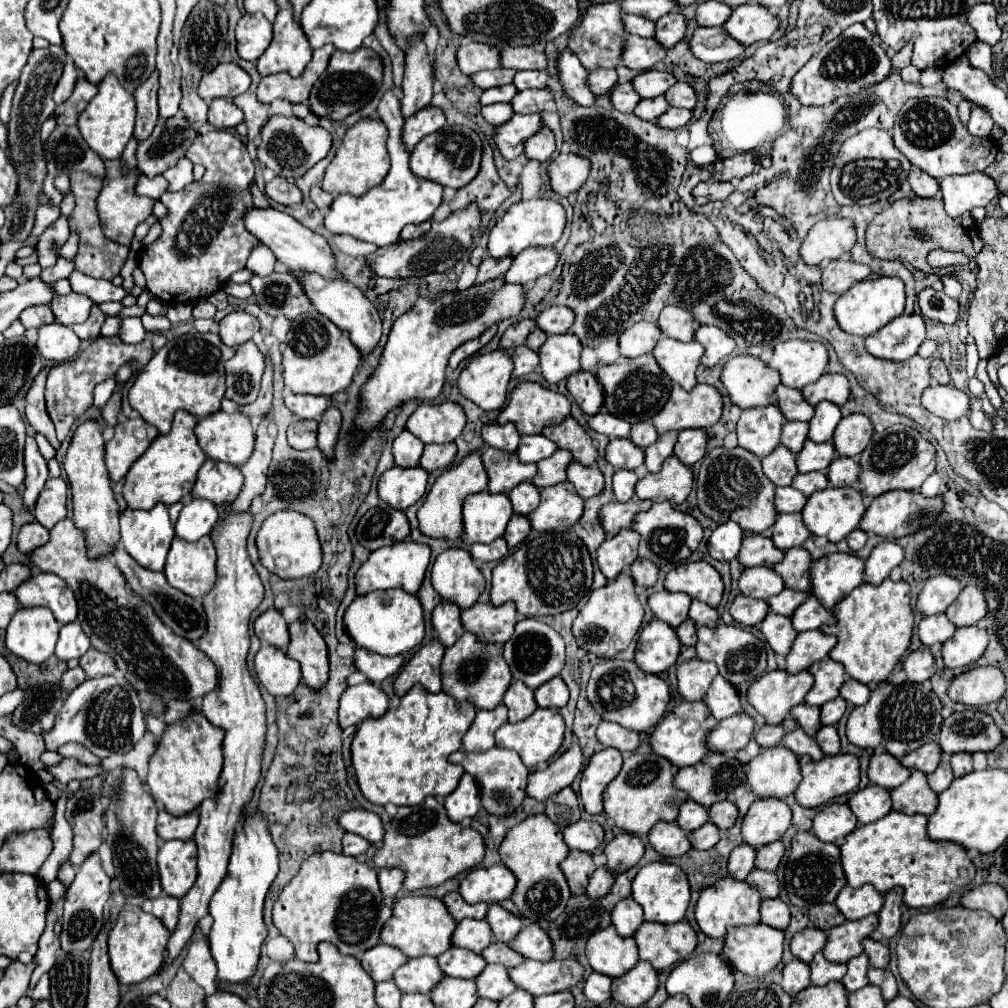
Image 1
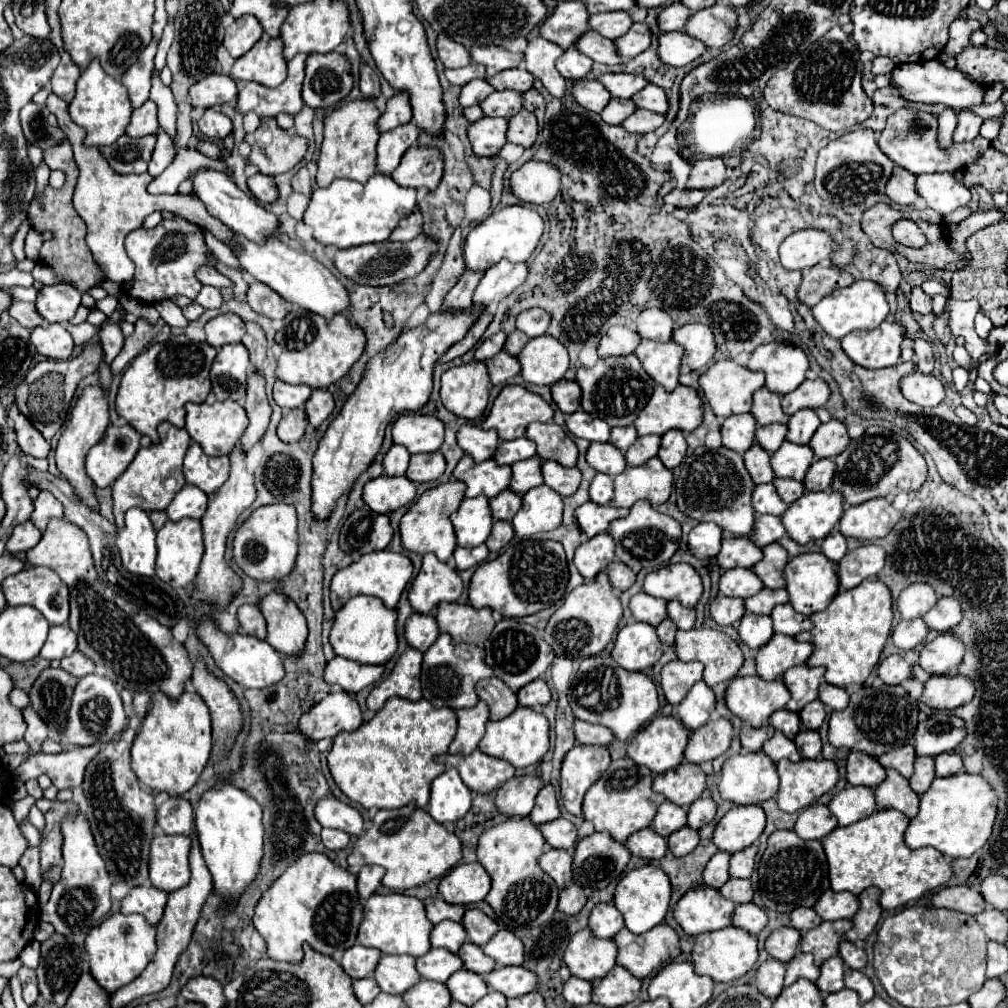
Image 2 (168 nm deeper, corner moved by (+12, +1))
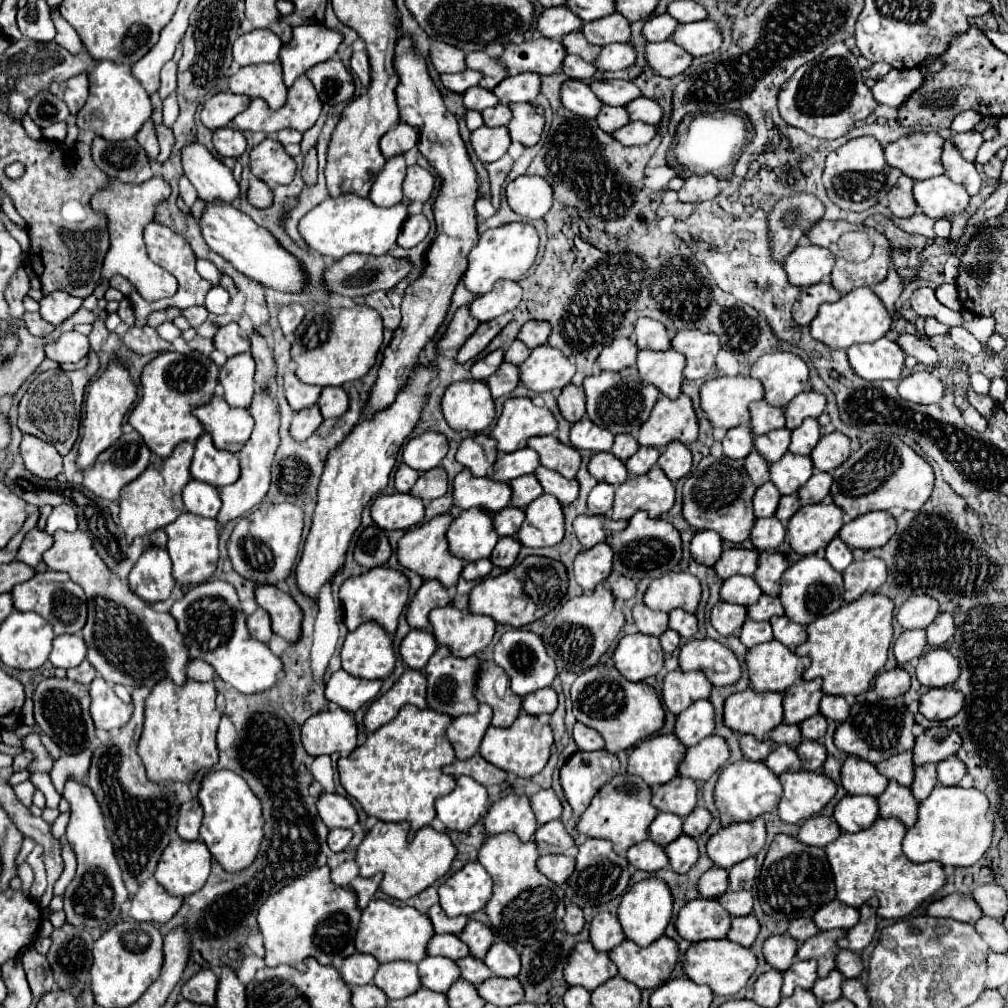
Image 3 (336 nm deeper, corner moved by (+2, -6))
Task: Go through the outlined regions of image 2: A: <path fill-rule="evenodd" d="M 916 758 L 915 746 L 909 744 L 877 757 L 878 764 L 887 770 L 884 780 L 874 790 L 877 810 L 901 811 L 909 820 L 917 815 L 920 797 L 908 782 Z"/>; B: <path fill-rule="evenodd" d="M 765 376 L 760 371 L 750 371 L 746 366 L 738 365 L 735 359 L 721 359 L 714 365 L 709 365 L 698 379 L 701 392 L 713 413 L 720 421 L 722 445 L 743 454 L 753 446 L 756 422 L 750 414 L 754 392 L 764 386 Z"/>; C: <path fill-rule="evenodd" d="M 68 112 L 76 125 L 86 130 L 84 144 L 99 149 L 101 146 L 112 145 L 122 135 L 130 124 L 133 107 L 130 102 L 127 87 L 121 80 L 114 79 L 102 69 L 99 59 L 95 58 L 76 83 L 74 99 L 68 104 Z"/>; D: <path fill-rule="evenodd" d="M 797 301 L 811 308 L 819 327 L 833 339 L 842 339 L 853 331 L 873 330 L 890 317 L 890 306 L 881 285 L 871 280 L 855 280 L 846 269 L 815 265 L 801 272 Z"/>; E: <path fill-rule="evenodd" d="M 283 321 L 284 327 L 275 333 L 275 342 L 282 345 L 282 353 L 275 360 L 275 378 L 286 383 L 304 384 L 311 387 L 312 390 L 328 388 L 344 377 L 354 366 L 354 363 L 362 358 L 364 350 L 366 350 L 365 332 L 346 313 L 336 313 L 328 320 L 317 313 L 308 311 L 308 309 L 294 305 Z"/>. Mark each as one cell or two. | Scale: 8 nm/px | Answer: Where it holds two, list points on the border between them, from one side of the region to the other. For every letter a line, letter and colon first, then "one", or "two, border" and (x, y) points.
A: two, border (886, 769), (888, 767), (894, 769), (907, 779)
B: two, border (748, 413), (736, 413), (720, 419)
C: one
D: two, border (854, 281), (830, 291), (810, 307)
E: one

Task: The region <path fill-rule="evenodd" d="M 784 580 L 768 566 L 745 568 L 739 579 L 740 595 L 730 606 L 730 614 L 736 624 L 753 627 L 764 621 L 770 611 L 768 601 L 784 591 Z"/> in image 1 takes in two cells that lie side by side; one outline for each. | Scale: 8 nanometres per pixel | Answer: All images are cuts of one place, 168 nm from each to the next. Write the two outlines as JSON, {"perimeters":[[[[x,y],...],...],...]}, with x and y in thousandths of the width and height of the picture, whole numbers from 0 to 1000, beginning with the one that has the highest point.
{"perimeters":[[[[762,562],[739,563],[733,574],[733,585],[738,591],[763,595],[778,586],[778,575]]],[[[736,588],[729,592],[723,604],[730,619],[737,622],[755,619],[764,606],[761,595],[748,594]]]]}

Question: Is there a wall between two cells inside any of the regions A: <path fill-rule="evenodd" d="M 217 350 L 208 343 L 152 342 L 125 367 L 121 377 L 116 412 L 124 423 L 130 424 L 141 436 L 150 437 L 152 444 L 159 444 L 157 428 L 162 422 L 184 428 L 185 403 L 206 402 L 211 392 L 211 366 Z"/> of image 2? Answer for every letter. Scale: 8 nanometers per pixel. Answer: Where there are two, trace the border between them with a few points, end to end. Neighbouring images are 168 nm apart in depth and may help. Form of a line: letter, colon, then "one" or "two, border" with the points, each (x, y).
A: one

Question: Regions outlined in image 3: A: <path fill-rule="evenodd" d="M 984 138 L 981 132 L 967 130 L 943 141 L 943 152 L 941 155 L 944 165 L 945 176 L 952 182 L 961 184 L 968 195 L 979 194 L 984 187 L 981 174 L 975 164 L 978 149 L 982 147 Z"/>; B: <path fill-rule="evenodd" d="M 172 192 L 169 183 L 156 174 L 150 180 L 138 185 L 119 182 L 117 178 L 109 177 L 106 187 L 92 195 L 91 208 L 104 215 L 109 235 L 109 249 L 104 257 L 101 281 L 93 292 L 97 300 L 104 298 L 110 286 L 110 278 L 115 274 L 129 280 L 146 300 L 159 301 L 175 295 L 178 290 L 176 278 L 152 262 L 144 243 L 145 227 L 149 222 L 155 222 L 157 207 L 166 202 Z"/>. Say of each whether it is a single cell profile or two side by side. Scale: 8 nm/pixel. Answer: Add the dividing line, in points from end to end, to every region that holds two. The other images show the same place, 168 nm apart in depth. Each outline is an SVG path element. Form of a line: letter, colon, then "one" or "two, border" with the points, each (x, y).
A: two, border (951, 139), (959, 152), (966, 159), (974, 162)
B: one

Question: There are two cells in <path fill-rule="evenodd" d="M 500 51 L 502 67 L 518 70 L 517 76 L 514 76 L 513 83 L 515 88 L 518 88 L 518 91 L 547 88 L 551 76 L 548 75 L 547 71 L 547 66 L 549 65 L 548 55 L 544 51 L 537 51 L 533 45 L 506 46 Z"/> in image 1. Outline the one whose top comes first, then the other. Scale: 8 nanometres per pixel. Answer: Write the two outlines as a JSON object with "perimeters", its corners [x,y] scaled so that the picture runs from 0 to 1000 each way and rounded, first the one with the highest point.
{"perimeters":[[[[502,46],[497,49],[498,66],[511,69],[540,69],[545,64],[544,55],[526,46]]],[[[518,69],[510,75],[510,85],[514,90],[543,87],[546,74],[540,69]]]]}

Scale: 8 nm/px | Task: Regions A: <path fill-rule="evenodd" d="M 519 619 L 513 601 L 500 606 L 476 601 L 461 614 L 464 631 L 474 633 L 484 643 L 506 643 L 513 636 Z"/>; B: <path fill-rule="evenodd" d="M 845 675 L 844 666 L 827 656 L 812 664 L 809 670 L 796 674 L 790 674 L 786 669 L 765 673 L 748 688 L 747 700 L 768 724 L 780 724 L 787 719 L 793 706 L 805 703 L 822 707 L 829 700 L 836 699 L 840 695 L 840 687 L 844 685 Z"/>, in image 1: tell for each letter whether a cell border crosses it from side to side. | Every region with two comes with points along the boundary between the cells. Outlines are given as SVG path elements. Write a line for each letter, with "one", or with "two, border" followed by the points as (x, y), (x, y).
A: one
B: two, border (808, 671), (813, 676), (813, 682), (805, 693), (804, 702)

